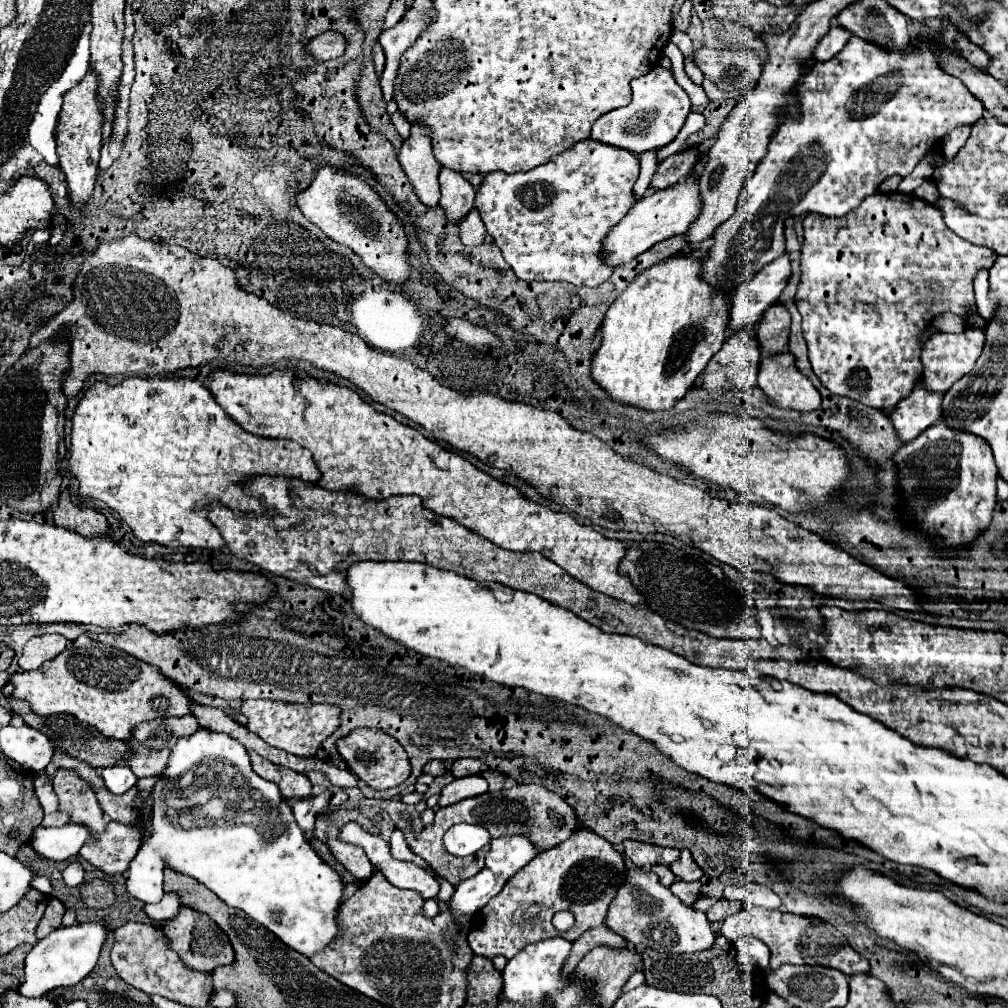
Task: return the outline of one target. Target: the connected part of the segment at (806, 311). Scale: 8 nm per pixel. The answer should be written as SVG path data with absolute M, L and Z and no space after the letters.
M876 192L856 210L840 218L814 212L806 214L802 278L796 292L796 304L802 314L812 370L832 394L848 396L880 410L894 408L920 380L922 336L928 334L930 338L938 334L932 328L932 322L944 312L968 318L970 308L976 310L972 282L980 270L992 268L996 256L994 250L974 246L948 230L940 210L914 194Z

